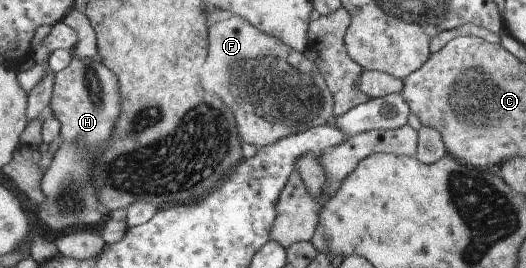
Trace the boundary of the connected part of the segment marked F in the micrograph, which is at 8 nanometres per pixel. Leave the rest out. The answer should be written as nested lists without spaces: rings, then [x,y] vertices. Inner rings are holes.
[[[232,16],[218,23],[210,21],[208,27],[207,65],[203,67],[203,87],[206,92],[220,96],[235,112],[238,130],[243,141],[257,149],[275,145],[291,134],[300,134],[311,128],[333,121],[336,100],[318,65],[306,53],[289,47],[287,43],[261,31],[251,20]]]

